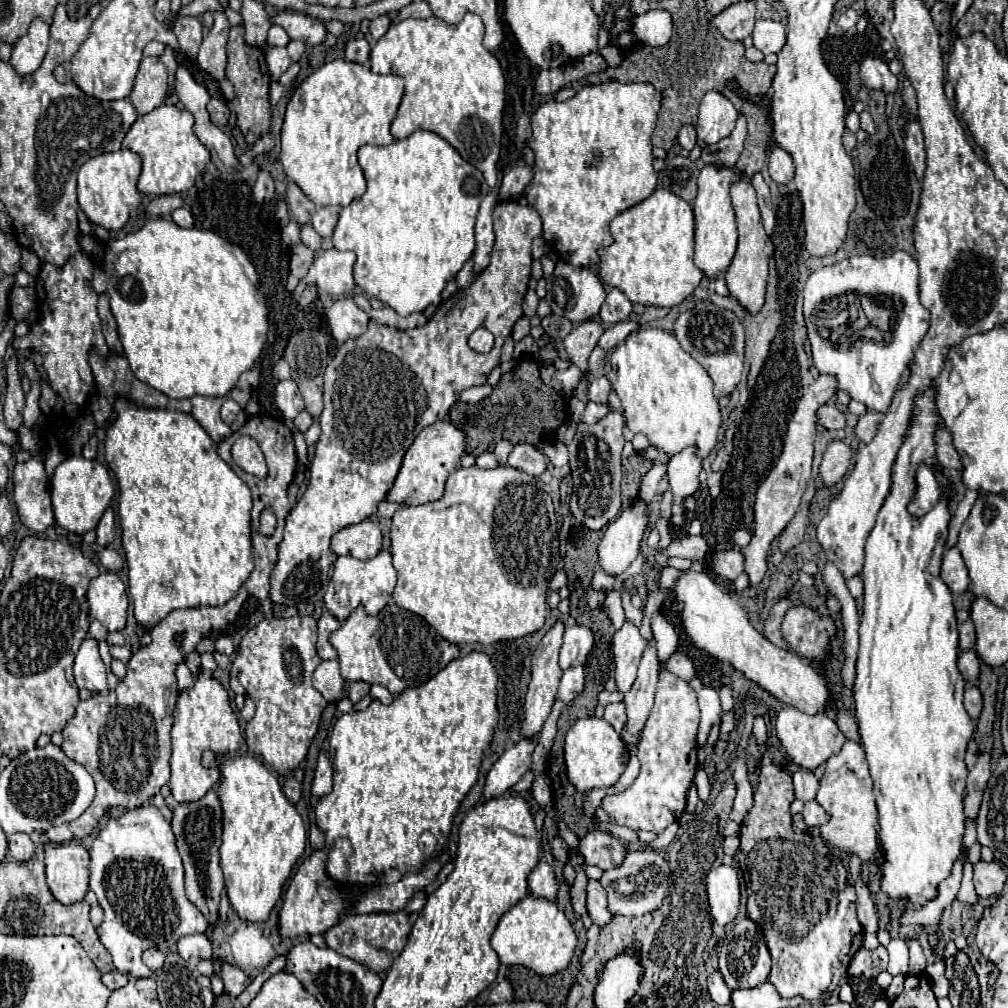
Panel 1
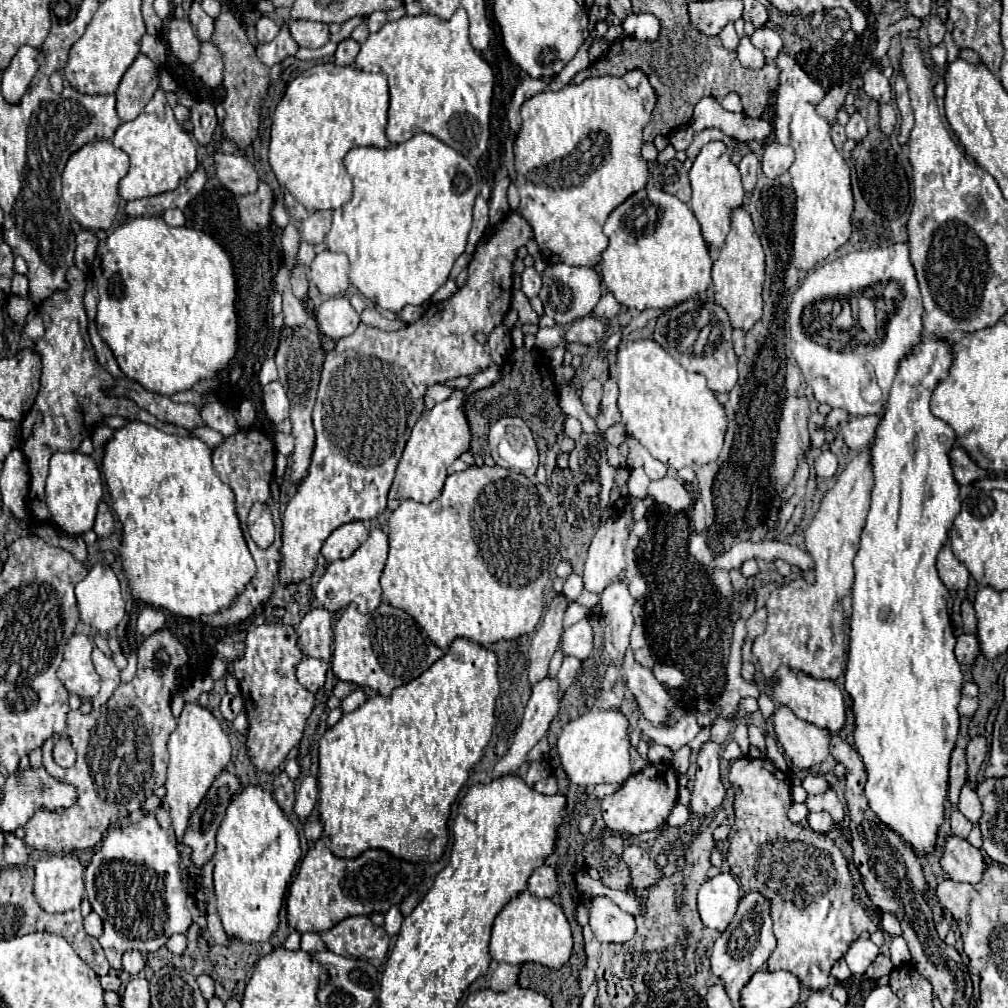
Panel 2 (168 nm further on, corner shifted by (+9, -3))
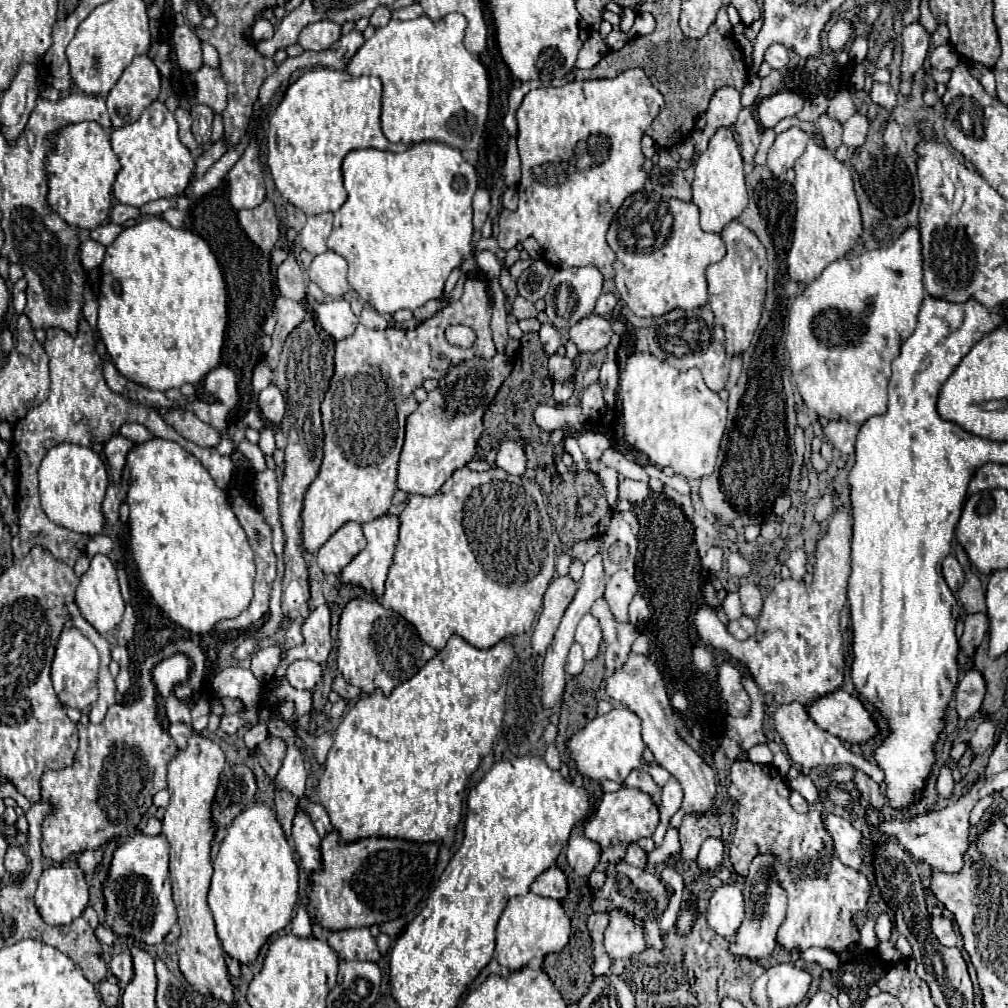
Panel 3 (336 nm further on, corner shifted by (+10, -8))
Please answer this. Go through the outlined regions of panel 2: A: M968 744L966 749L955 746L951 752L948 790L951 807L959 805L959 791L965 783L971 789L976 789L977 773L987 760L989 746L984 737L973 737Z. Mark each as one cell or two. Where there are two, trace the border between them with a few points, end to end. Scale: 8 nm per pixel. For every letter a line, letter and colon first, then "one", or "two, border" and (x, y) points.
A: two, border (966, 749), (967, 766), (966, 782)

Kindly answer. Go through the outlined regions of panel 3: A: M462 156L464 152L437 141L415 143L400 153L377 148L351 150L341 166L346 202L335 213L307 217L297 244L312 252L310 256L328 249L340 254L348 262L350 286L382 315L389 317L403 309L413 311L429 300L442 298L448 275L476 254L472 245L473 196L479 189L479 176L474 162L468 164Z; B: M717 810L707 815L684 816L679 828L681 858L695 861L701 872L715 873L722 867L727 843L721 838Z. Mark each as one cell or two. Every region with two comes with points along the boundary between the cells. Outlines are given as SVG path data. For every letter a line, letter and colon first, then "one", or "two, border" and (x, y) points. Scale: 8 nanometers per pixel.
A: two, border (333, 213), (332, 228), (326, 240), (328, 248)
B: two, border (720, 837), (710, 835), (700, 845), (696, 859)

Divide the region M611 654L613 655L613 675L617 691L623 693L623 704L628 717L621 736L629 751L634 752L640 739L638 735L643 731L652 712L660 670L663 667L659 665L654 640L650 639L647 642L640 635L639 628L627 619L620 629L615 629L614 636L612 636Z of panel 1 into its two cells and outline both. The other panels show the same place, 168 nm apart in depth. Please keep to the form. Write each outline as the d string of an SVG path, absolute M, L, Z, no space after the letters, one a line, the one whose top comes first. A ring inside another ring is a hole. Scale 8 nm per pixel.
M627 619L620 629L615 629L612 636L611 654L617 691L628 692L636 681L638 665L646 646L647 640L642 638L639 628Z
M650 639L638 665L636 681L628 692L623 693L623 704L628 720L621 736L631 752L636 750L640 739L638 735L643 731L652 712L662 668L657 659L655 642Z

